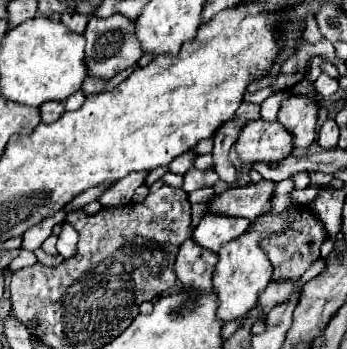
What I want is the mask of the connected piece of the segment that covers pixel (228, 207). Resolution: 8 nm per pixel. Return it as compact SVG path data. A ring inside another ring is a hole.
M270 180L228 188L226 192L210 198L206 214L242 216L252 220L268 210L268 200L272 196L272 190L274 190L274 182Z

